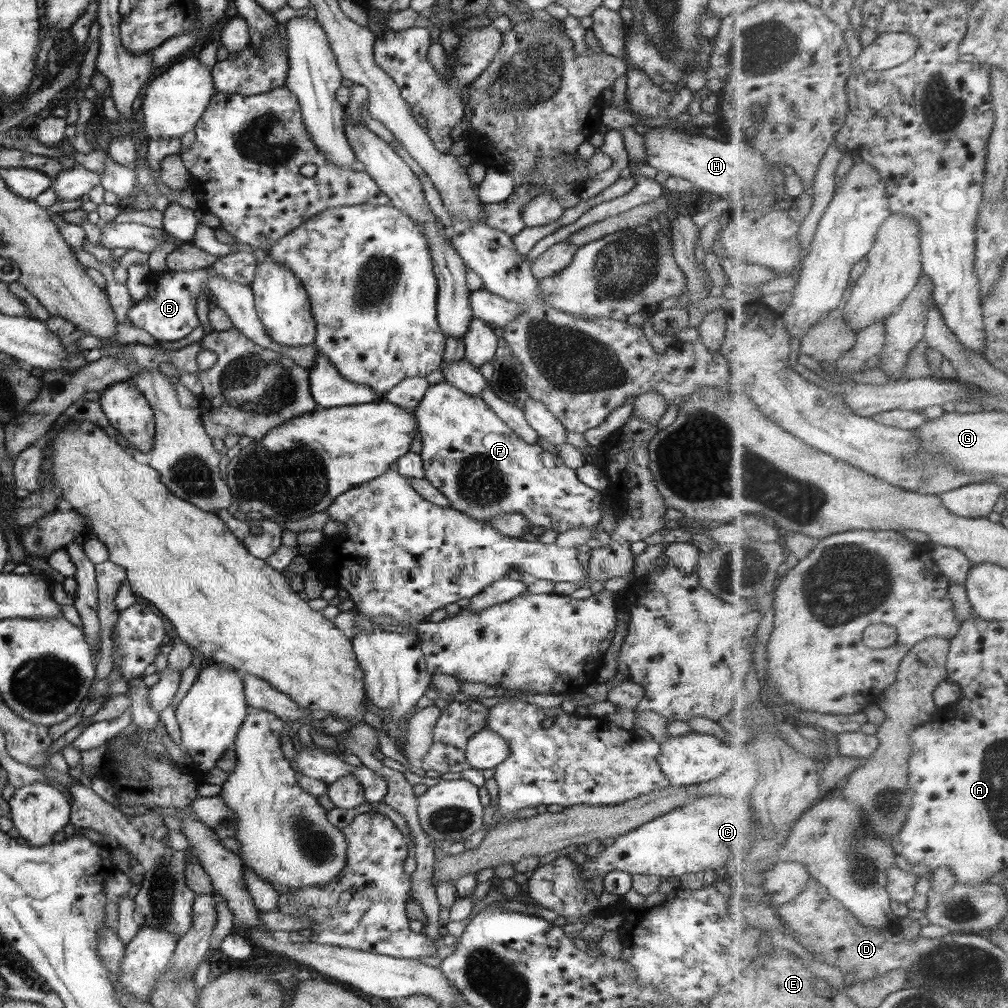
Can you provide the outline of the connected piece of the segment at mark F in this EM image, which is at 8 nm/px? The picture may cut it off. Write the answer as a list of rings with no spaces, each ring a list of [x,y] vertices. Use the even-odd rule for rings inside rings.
[[[446,381],[441,383],[431,384],[418,403],[416,409],[413,410],[417,419],[417,431],[421,436],[422,457],[425,473],[425,478],[428,479],[446,498],[451,502],[451,507],[465,512],[469,517],[474,517],[476,520],[489,523],[489,520],[499,514],[520,514],[530,521],[530,524],[542,526],[545,530],[556,530],[556,532],[566,532],[573,528],[585,526],[597,526],[600,523],[603,514],[602,497],[604,492],[598,492],[595,489],[588,487],[584,482],[581,482],[576,476],[576,471],[568,468],[563,463],[563,460],[557,454],[546,451],[539,443],[528,444],[522,437],[519,437],[490,407],[483,401],[482,397],[472,396],[470,393],[462,392],[462,389],[456,388],[453,384],[448,384]]]

